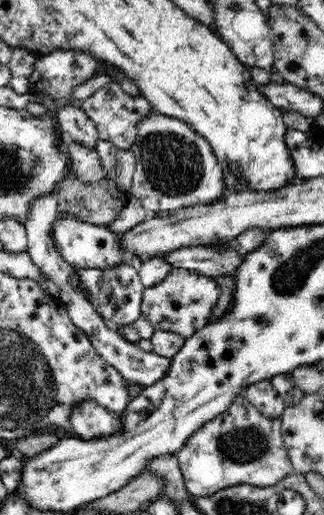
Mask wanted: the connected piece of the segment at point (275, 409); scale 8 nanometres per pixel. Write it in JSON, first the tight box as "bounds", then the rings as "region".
{"bounds":[244,380,286,418],"region":[[[269,380],[258,381],[248,386],[244,393],[245,398],[267,418],[281,418],[286,409],[283,395],[276,393]]]}

